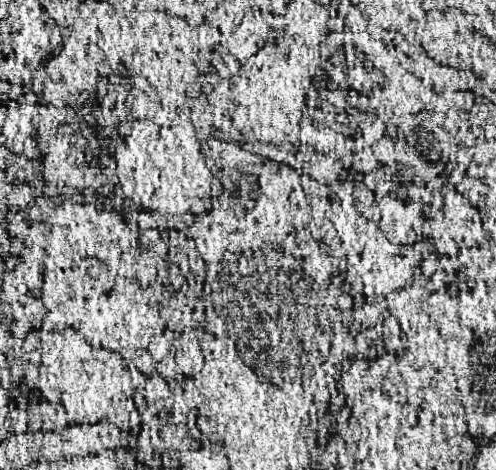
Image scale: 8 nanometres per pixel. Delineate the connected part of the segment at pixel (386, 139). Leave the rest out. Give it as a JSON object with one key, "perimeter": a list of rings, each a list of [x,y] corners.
{"perimeter":[[[382,136],[374,146],[372,152],[376,156],[376,160],[380,164],[394,164],[396,162],[396,154],[394,154],[394,142],[390,136]]]}

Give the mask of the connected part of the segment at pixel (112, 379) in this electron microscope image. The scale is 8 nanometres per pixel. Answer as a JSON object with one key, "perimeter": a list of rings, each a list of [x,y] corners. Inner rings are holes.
{"perimeter":[[[72,326],[54,330],[30,328],[22,340],[22,366],[26,378],[48,400],[60,402],[74,424],[102,422],[106,410],[116,402],[132,398],[140,382],[140,370],[130,360],[114,352],[114,348],[90,344],[90,340]]]}

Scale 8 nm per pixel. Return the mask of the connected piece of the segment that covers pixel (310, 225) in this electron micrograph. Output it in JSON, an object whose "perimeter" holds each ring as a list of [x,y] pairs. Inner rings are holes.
{"perimeter":[[[300,174],[300,184],[310,204],[310,216],[304,224],[304,230],[312,236],[314,242],[324,242],[328,246],[340,246],[338,234],[330,222],[330,208],[336,200],[334,188],[316,182],[308,174]]]}

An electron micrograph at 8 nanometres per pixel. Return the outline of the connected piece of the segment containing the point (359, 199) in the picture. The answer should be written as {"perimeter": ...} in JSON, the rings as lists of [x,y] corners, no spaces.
{"perimeter":[[[354,182],[354,202],[356,202],[356,208],[358,208],[358,214],[366,216],[370,222],[378,224],[380,222],[380,214],[378,214],[378,208],[374,204],[374,196],[372,196],[372,190],[366,188],[364,184],[360,182]]]}

